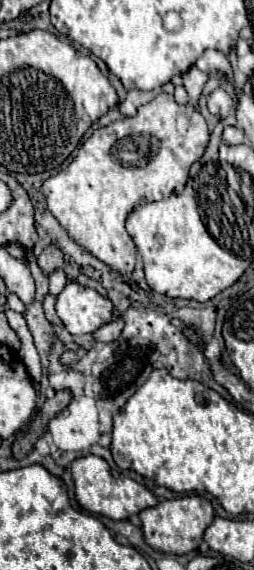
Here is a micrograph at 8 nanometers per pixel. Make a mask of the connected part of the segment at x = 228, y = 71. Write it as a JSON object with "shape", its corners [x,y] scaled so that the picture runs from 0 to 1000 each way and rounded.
{"shape":[[[811,88],[811,91],[780,102],[772,116],[780,116],[787,123],[858,123],[858,126],[874,126],[874,130],[890,133],[890,144],[898,144],[898,147],[921,147],[906,105],[898,105],[890,95],[874,95],[874,91],[858,91],[858,88]]]}

